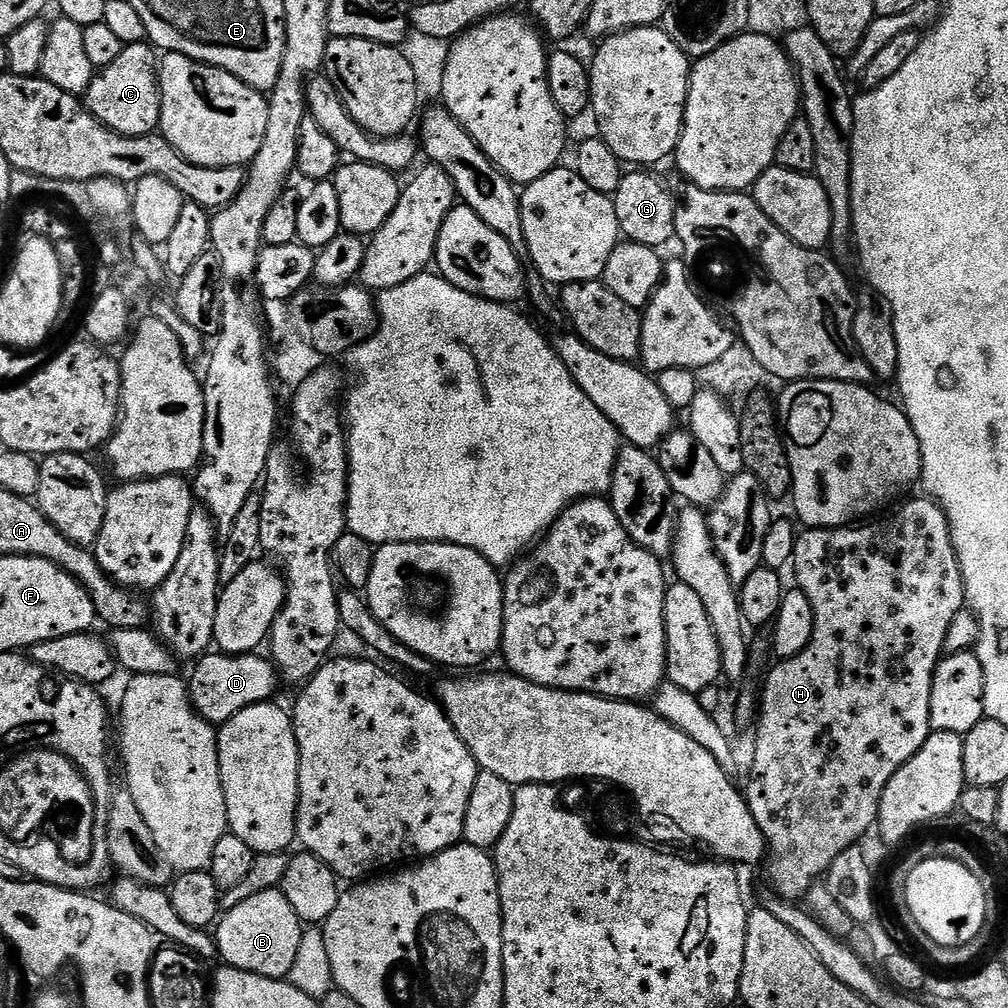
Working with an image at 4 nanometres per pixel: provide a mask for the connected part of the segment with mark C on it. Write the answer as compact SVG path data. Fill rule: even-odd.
M151 43L142 44L126 44L122 50L122 54L118 54L118 58L114 58L114 62L110 62L110 66L99 69L93 76L86 93L86 107L92 113L95 120L99 120L101 124L107 126L111 132L116 132L120 136L150 136L153 135L160 127L160 77L158 75L158 52Z

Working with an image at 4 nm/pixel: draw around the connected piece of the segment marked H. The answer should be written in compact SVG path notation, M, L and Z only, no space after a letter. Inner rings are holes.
M923 498L924 500L908 500L905 499L899 505L900 509L893 514L889 520L880 520L877 524L865 523L863 526L845 526L842 528L813 528L811 530L804 530L799 533L796 541L796 549L792 555L792 563L790 565L791 571L796 571L795 583L798 585L800 591L806 594L806 598L810 598L810 606L814 606L814 634L810 638L810 642L806 646L806 650L802 650L794 658L789 660L781 660L773 663L772 673L768 676L768 681L764 684L764 700L759 701L758 704L758 723L756 728L756 761L752 764L752 781L746 787L746 799L748 802L748 809L750 814L754 814L754 822L758 822L758 830L762 830L764 835L764 843L766 845L766 865L768 864L768 880L771 891L775 892L777 896L783 896L785 900L796 902L804 896L812 888L812 883L816 879L823 877L827 873L828 867L834 862L834 858L838 858L838 854L842 854L842 850L851 848L861 843L860 839L867 834L868 831L873 831L874 825L877 823L880 814L880 799L886 790L886 782L890 782L890 778L894 778L894 774L906 762L910 762L910 758L914 758L914 754L918 754L918 750L922 750L922 746L926 742L926 738L932 732L930 726L930 690L934 682L934 670L937 664L942 659L944 652L944 643L946 642L946 630L950 630L950 622L954 622L954 614L958 614L965 607L964 602L964 583L962 582L962 574L958 566L958 558L956 551L952 545L950 538L950 526L946 514L936 505L936 501L931 498Z

